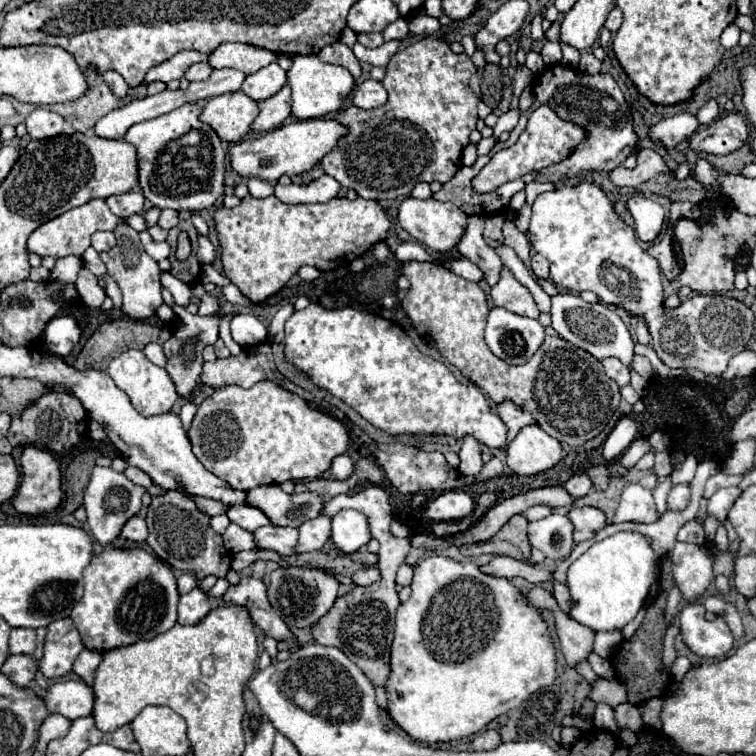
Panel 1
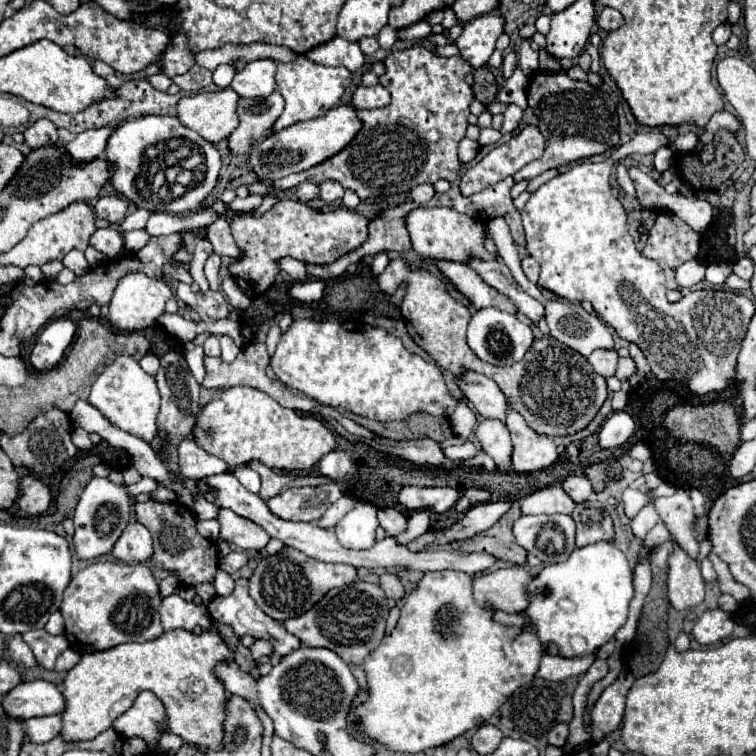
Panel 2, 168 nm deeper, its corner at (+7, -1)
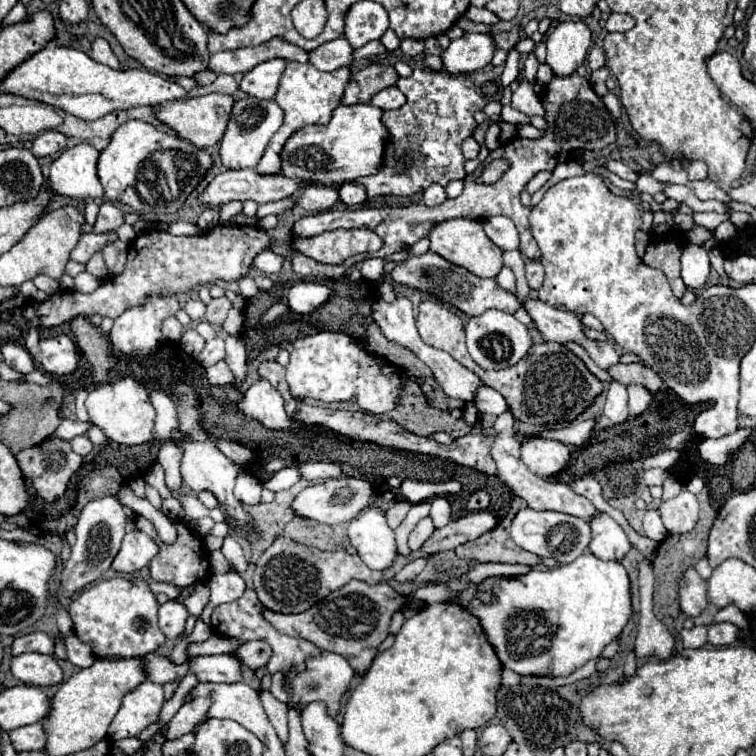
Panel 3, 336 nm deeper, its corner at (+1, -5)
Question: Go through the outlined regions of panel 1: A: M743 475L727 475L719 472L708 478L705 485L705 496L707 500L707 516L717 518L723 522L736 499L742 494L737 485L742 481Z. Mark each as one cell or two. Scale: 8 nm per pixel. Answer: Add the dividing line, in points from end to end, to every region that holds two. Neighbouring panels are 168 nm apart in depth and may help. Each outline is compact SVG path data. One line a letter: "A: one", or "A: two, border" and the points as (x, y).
A: two, border (736, 486), (722, 487), (716, 490), (707, 500)

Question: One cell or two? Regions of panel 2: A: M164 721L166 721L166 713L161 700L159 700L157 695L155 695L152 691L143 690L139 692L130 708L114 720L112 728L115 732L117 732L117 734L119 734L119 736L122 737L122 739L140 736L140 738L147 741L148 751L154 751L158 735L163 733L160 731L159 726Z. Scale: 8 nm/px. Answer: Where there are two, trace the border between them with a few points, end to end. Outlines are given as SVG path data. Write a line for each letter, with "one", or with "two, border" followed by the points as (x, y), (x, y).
A: one

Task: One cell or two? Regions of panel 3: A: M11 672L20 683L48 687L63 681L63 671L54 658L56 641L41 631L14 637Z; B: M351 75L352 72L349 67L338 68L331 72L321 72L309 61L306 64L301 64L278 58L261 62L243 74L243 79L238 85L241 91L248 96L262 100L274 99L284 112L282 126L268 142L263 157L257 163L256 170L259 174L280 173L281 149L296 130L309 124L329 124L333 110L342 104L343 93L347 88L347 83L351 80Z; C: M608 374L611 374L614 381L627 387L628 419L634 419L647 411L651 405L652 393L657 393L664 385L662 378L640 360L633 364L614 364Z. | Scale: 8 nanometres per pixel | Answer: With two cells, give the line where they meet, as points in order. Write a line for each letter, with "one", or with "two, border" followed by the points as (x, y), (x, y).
A: two, border (53, 655), (37, 651), (27, 651), (13, 657)
B: two, border (287, 62), (280, 74), (274, 98)
C: two, border (626, 385), (641, 382), (652, 392)

